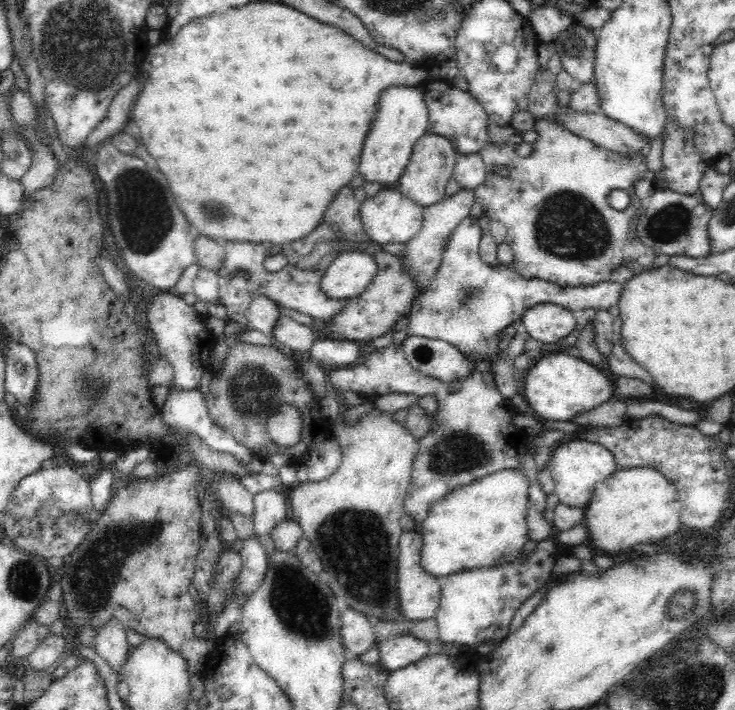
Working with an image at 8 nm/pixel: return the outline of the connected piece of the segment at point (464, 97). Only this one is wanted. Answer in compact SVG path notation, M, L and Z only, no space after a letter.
M429 79L420 86L423 99L429 110L427 133L446 137L461 154L474 154L488 142L489 117L485 108L467 90L456 87L452 82Z

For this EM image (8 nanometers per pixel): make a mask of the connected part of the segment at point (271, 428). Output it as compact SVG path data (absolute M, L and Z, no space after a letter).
M284 404L266 421L265 427L269 437L278 446L294 446L300 442L302 434L302 413L298 408Z

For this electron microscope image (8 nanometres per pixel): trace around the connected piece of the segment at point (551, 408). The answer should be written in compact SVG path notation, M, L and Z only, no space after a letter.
M562 351L540 358L523 373L522 395L530 404L530 408L548 422L568 422L577 414L592 410L617 396L613 376L607 370L598 369L589 362Z

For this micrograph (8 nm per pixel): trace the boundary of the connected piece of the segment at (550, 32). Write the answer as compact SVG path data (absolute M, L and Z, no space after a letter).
M551 5L532 10L527 19L530 28L542 42L554 41L562 30L570 28L574 23L574 15Z

